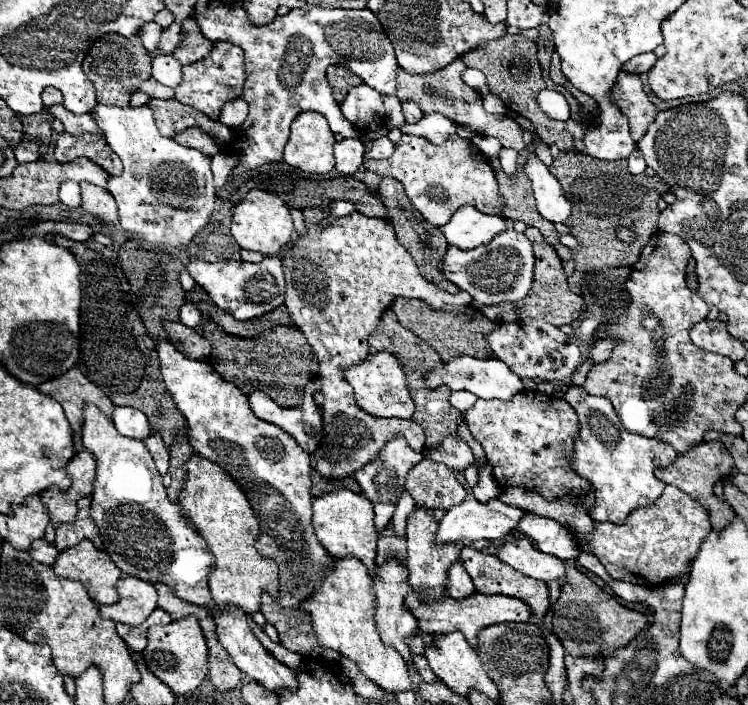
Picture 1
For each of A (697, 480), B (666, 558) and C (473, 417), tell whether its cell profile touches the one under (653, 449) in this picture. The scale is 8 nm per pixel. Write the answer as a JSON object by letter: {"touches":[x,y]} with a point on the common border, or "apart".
{"A":{"touches":[664,468]},"B":{"touches":[632,512]},"C":{"touches":[572,453]}}

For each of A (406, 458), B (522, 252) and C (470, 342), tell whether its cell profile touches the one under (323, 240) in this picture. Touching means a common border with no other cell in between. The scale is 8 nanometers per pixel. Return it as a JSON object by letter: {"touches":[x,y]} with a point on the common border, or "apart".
{"A":{"touches":[383,448]},"B":{"touches":[469,295]},"C":{"touches":[426,302]}}

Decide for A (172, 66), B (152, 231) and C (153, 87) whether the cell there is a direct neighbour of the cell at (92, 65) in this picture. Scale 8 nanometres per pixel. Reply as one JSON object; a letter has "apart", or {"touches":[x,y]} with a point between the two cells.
{"A":{"touches":[150,66]},"B":{"touches":[112,105]},"C":{"touches":[142,83]}}

